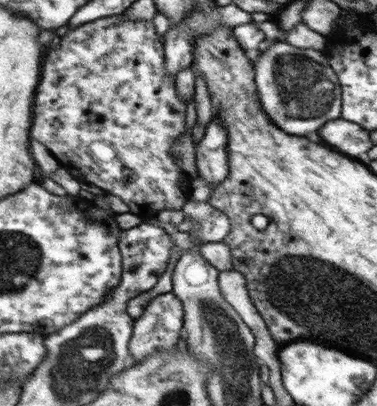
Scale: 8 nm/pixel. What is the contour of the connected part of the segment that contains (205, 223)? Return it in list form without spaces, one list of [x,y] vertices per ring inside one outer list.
[[[190,198],[181,210],[185,220],[195,222],[195,227],[188,232],[191,237],[198,236],[206,243],[218,243],[230,232],[230,221],[226,214],[207,202],[198,203]]]

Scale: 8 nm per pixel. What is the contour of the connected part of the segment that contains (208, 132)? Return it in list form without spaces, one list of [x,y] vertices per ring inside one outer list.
[[[214,116],[205,128],[204,136],[195,146],[198,177],[216,185],[227,180],[229,158],[227,132],[219,116]]]

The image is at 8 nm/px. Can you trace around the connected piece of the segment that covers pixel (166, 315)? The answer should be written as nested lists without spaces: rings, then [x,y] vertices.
[[[172,291],[150,298],[143,314],[134,319],[133,334],[128,344],[133,364],[142,363],[144,359],[148,359],[148,356],[156,355],[160,351],[172,351],[180,339],[183,323],[182,303]]]

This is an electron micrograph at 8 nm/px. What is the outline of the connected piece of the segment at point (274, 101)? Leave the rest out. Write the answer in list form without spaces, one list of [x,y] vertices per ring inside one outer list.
[[[276,40],[267,45],[263,51],[257,51],[253,55],[257,55],[257,57],[253,57],[253,69],[255,70],[259,103],[274,126],[278,126],[284,132],[292,135],[304,136],[308,132],[318,132],[326,122],[341,117],[342,88],[337,74],[327,61],[325,50],[297,48],[285,40]]]

